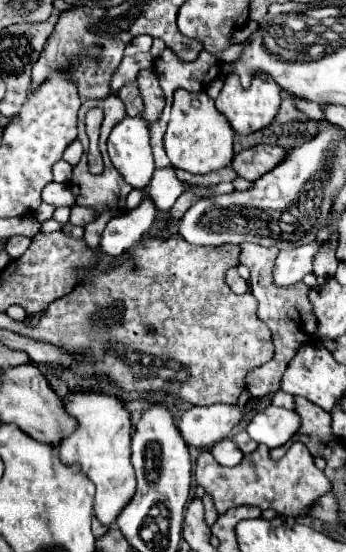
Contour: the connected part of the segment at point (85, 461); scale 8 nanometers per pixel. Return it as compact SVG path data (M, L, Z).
M76 389L70 391L64 399L66 413L76 419L78 429L64 437L58 445L62 463L80 463L84 473L96 485L94 497L94 513L102 525L110 525L116 521L118 513L126 507L126 503L134 497L136 477L130 461L130 439L132 439L132 421L130 411L124 403L98 389Z

